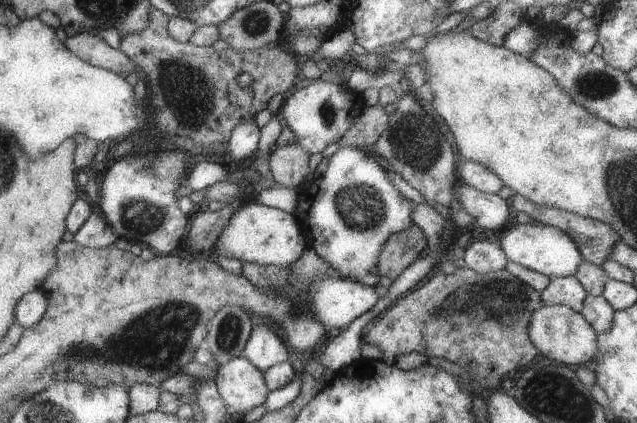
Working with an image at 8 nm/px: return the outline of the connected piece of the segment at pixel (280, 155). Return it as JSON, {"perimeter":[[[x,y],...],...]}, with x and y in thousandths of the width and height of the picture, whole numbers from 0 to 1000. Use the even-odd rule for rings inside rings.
{"perimeter":[[[468,338],[433,350],[418,385],[432,430],[444,444],[465,447],[484,411],[484,359]]]}

